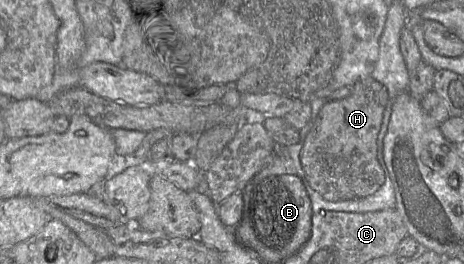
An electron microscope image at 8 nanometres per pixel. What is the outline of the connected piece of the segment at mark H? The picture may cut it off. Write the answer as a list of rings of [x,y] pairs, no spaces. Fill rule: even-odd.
[[[369,76],[354,84],[348,97],[330,101],[322,107],[314,127],[307,135],[301,161],[311,187],[325,200],[336,202],[366,198],[376,193],[384,184],[384,170],[377,158],[377,137],[388,102],[386,87]]]

